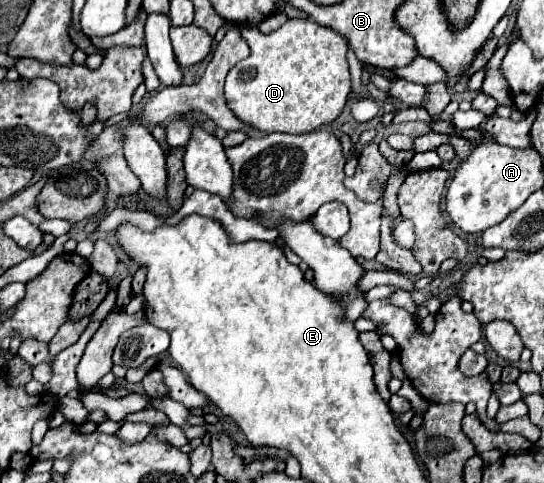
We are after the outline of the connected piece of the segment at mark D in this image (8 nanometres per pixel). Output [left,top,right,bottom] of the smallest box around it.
[225,19,351,135]

